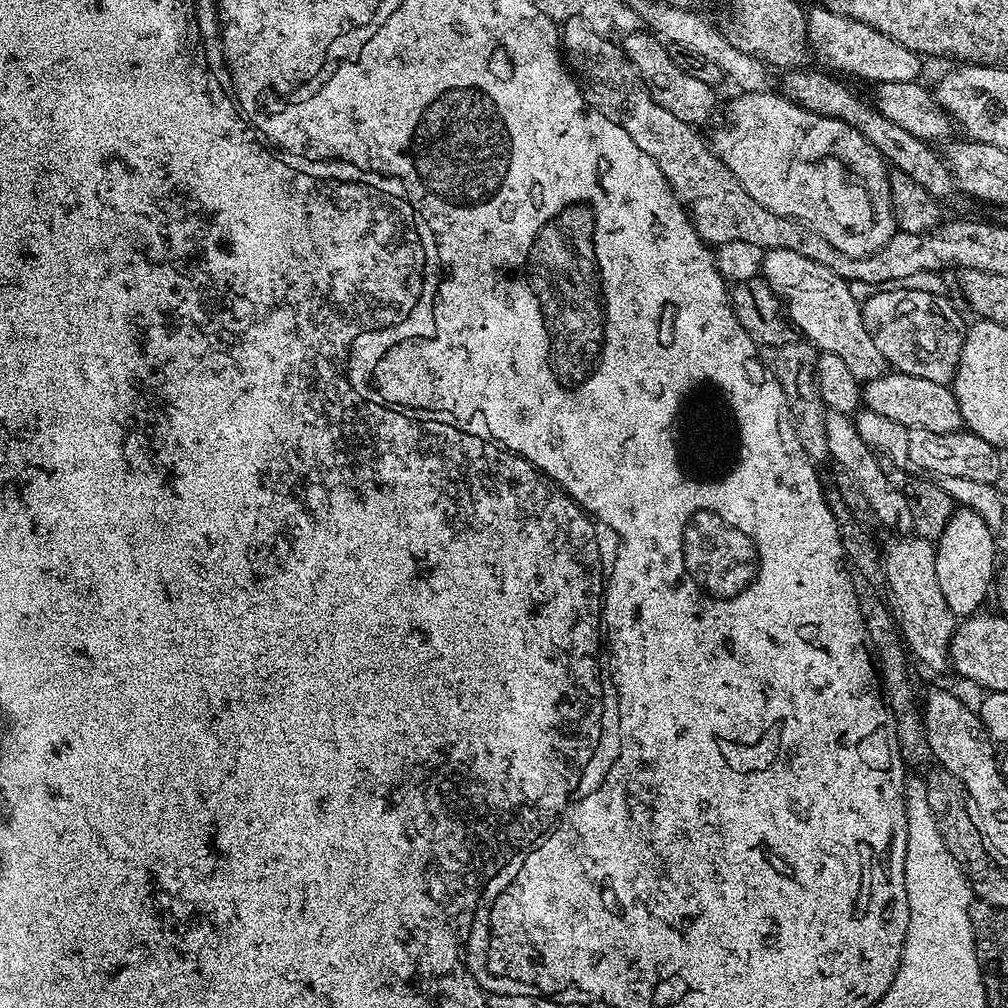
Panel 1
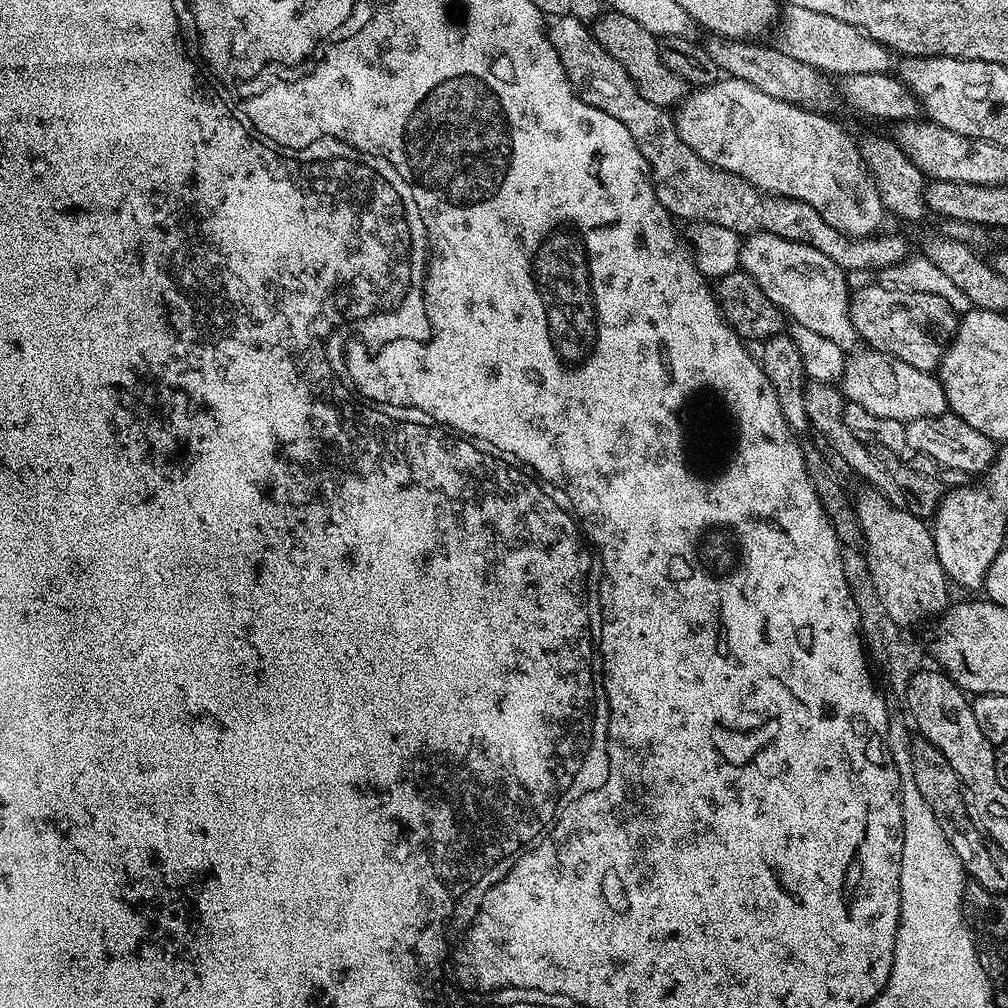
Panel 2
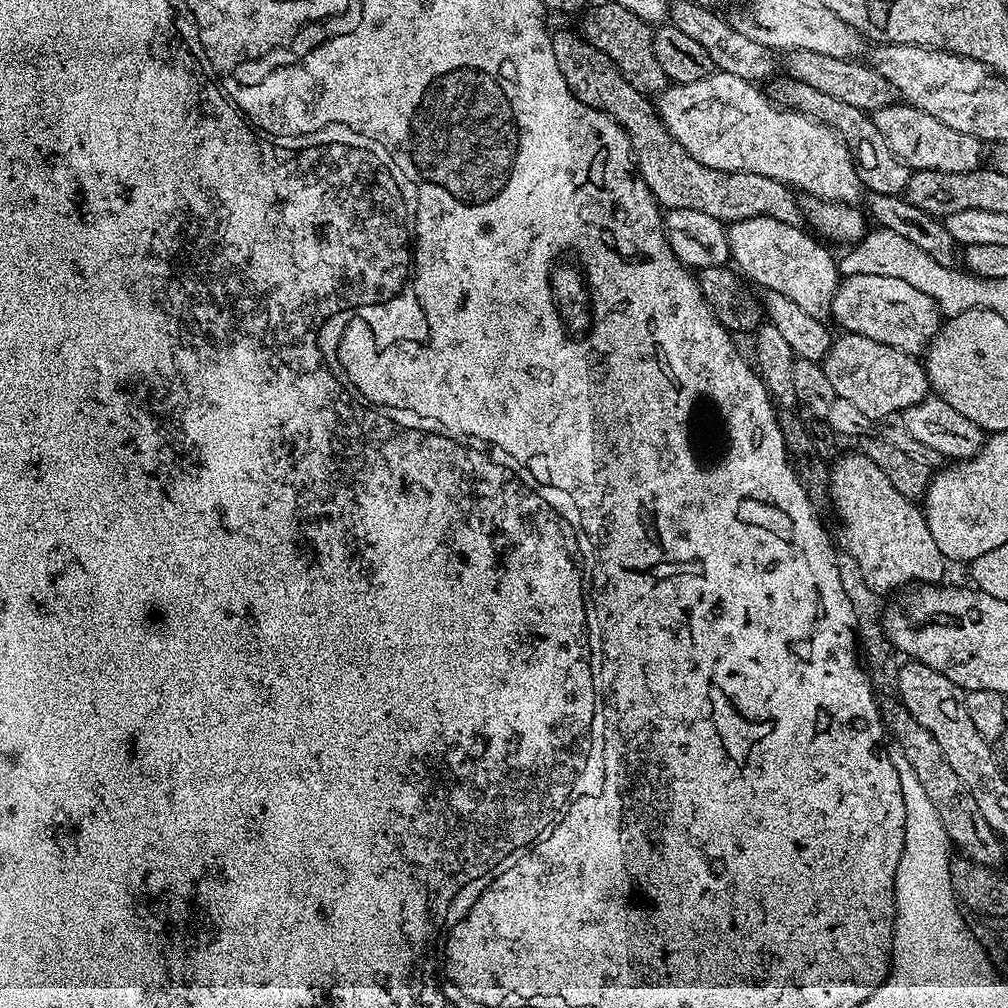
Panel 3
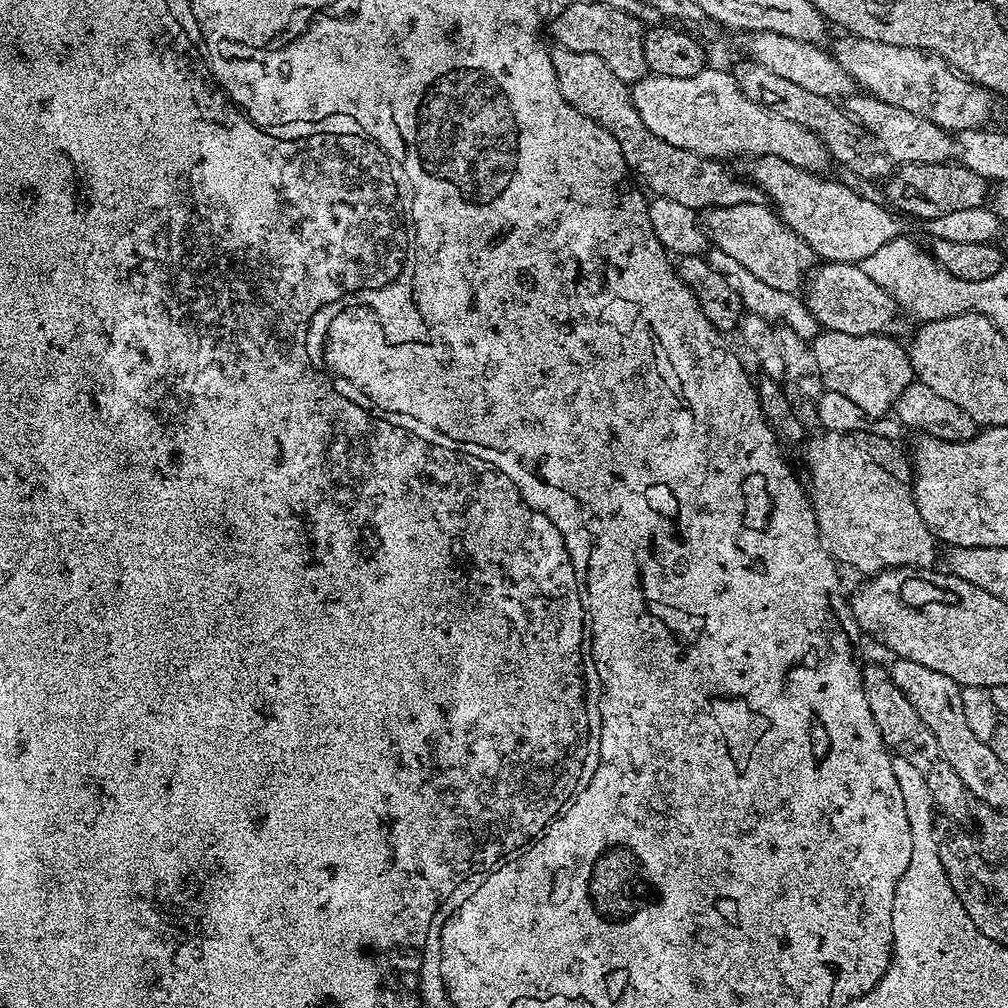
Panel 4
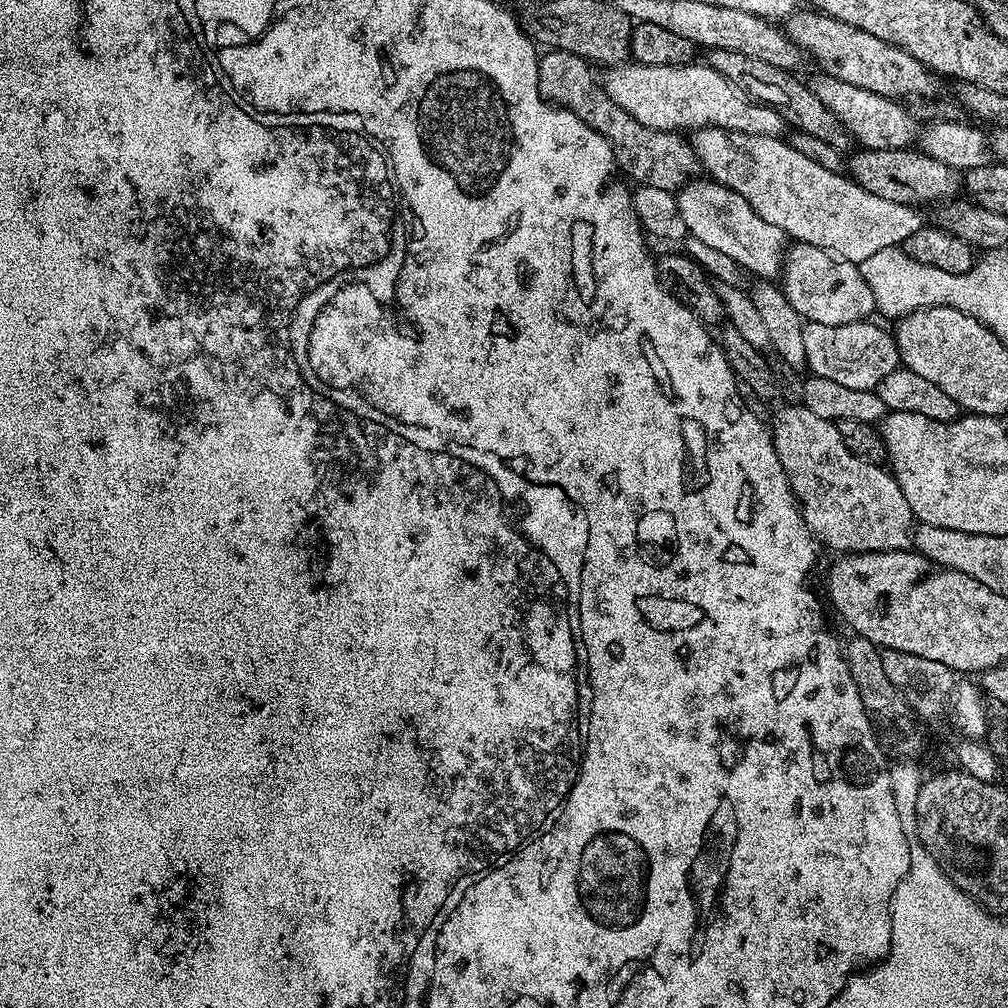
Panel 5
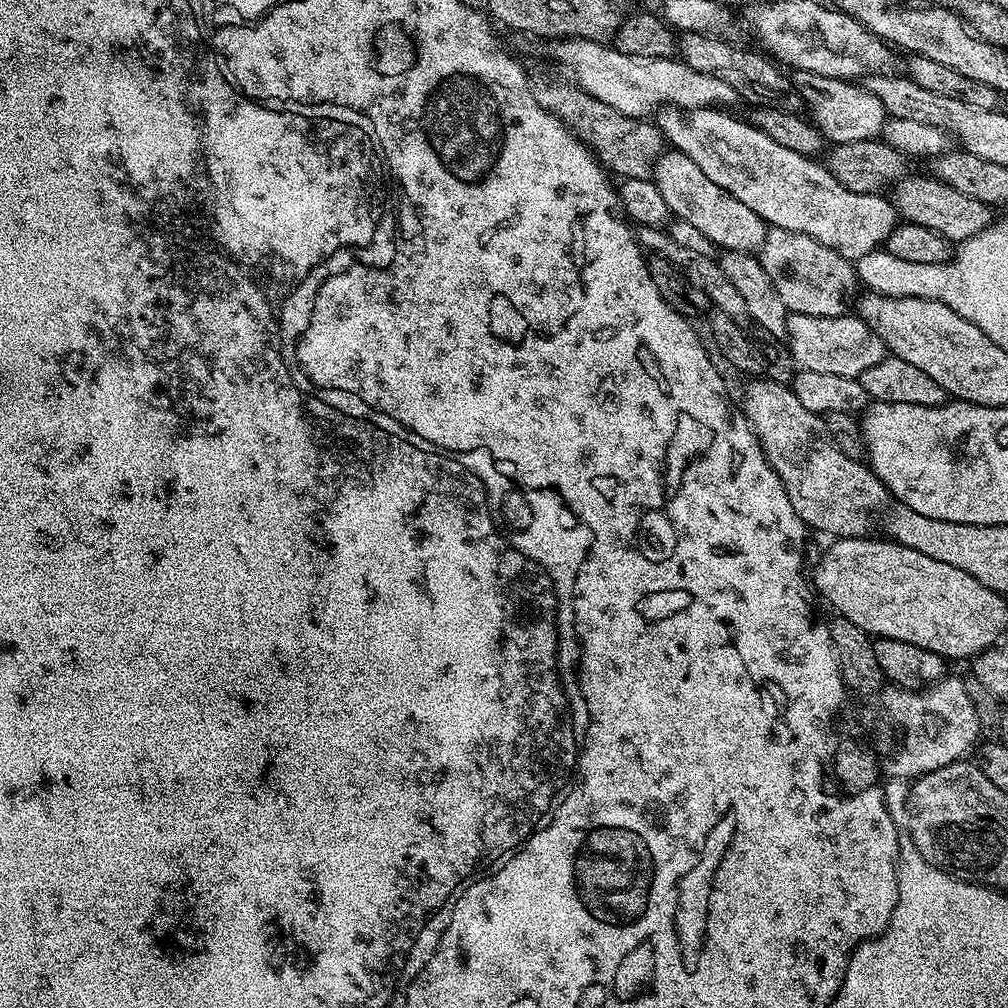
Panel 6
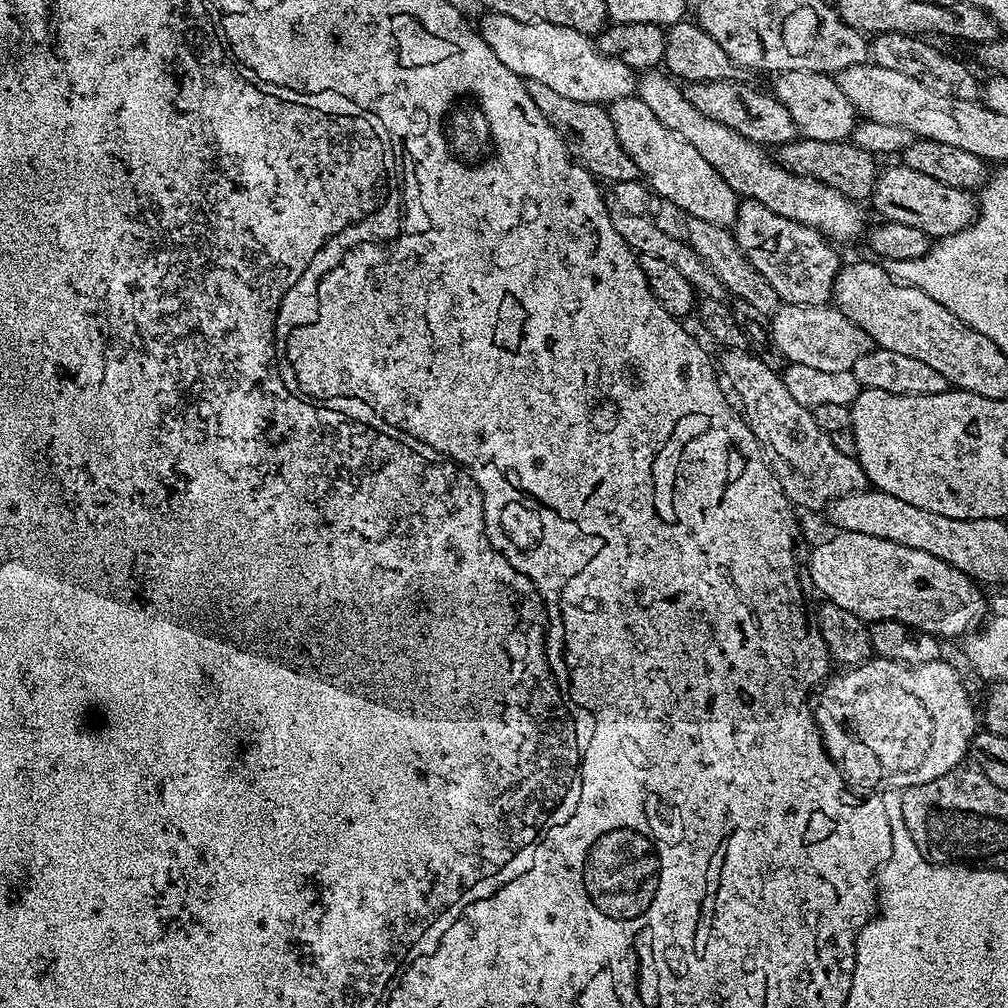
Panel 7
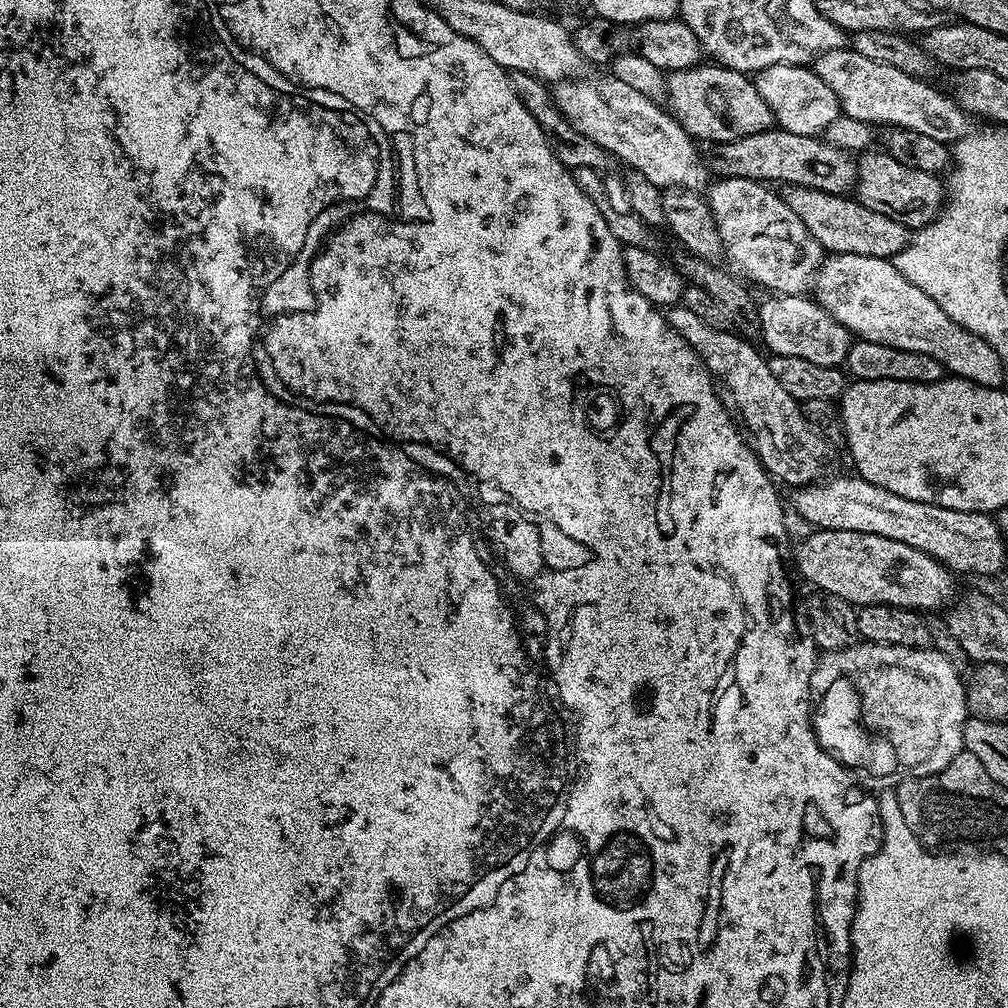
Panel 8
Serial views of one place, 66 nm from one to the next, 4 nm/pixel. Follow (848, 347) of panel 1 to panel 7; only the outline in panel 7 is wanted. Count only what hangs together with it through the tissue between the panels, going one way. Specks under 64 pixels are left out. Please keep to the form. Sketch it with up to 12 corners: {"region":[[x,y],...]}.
{"region":[[639,95],[607,109],[618,142],[689,217],[728,226],[738,197]]}

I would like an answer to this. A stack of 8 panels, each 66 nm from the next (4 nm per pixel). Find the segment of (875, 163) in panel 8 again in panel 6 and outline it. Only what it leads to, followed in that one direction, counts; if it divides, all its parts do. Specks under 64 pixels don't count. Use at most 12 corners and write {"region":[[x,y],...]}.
{"region":[[931,175],[901,180],[901,221],[953,242],[994,223],[989,205]]}

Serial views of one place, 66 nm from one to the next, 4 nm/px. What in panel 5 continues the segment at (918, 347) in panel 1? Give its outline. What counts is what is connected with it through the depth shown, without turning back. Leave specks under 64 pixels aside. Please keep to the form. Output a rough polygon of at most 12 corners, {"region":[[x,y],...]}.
{"region":[[818,246],[785,251],[782,289],[810,324],[877,311],[859,267]]}

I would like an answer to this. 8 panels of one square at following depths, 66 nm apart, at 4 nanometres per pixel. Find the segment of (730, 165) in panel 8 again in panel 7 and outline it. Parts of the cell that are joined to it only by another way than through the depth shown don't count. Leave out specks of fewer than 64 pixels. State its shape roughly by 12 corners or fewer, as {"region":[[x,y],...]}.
{"region":[[797,138],[779,163],[847,200],[876,188],[877,157],[857,144]]}

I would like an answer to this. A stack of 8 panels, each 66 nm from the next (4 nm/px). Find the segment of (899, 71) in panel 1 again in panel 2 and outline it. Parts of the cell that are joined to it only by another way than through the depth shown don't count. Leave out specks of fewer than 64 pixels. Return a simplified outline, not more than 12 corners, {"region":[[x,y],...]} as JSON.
{"region":[[789,3],[775,47],[825,74],[891,73],[850,22]]}

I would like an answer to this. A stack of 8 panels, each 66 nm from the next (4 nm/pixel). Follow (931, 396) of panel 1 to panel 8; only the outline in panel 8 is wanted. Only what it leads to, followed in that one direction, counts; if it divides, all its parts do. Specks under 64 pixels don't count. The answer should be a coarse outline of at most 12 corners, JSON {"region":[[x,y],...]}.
{"region":[[803,296],[759,305],[771,355],[835,368],[854,337]]}

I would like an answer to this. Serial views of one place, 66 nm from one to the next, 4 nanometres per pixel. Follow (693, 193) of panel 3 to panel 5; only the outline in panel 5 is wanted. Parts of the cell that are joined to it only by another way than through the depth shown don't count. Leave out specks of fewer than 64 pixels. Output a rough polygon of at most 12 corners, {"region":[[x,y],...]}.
{"region":[[545,51],[545,100],[606,138],[637,185],[673,193],[698,172],[691,143],[626,114],[578,54]]}

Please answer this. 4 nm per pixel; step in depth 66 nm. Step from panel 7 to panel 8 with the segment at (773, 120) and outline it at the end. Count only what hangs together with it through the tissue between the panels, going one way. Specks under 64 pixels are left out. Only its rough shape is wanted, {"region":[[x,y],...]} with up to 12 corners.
{"region":[[667,73],[667,111],[716,146],[774,127],[745,73]]}

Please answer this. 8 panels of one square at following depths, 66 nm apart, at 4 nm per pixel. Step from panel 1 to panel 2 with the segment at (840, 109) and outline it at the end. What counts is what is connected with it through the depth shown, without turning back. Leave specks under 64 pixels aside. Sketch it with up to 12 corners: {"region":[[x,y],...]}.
{"region":[[709,35],[725,77],[811,112],[835,113],[838,88],[781,48]]}

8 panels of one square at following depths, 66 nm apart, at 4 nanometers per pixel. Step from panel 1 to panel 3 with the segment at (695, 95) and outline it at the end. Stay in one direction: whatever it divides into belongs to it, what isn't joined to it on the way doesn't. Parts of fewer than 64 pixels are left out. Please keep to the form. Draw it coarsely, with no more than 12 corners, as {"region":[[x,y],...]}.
{"region":[[614,2],[583,13],[579,35],[645,94],[670,81],[653,29]]}

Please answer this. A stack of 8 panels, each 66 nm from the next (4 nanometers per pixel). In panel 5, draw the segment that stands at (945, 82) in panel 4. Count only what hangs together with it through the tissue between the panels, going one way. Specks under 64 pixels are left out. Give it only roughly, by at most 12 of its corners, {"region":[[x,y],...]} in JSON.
{"region":[[824,12],[786,33],[823,75],[891,100],[935,94],[932,69]]}

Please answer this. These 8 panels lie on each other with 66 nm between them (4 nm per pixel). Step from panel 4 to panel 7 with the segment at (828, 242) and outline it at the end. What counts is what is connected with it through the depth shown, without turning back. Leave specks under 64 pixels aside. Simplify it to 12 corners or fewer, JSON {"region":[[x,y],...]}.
{"region":[[671,75],[638,95],[737,197],[818,230],[863,235],[857,201],[795,176],[767,147],[702,114]]}

